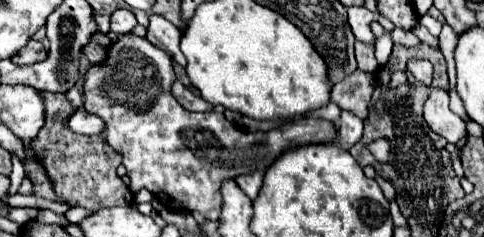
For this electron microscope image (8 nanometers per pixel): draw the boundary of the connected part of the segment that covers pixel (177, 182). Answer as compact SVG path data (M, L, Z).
M124 34L116 38L106 52L106 60L100 64L90 64L90 68L82 76L82 82L84 110L106 122L102 130L104 142L110 144L122 156L122 164L126 166L132 182L132 192L146 188L160 202L164 202L166 208L182 212L200 212L208 220L218 220L220 216L220 184L224 178L234 178L252 170L264 172L286 148L302 144L324 144L336 140L334 122L322 118L298 118L294 122L290 120L284 122L284 126L268 132L242 132L232 122L228 122L224 114L188 112L172 96L172 84L176 82L172 58L164 50L148 42L148 38L140 38L136 34Z

